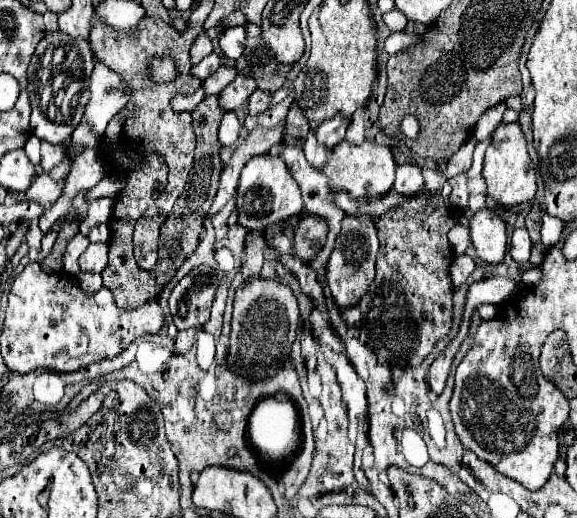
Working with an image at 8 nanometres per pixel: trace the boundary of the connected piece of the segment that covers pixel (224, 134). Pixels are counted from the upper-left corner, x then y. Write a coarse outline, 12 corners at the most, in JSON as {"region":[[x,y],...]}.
{"region":[[235,112],[223,114],[219,142],[231,146],[237,140],[241,122]]}

